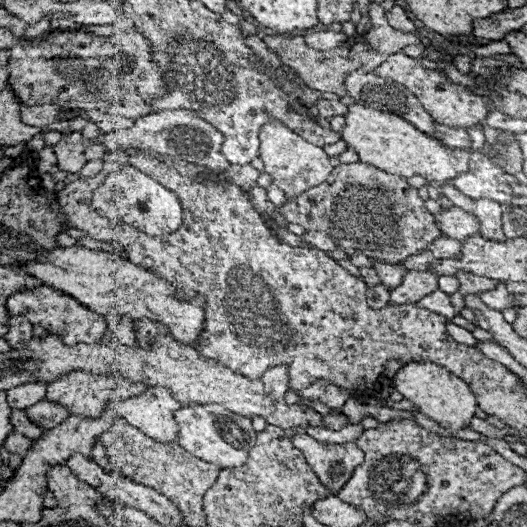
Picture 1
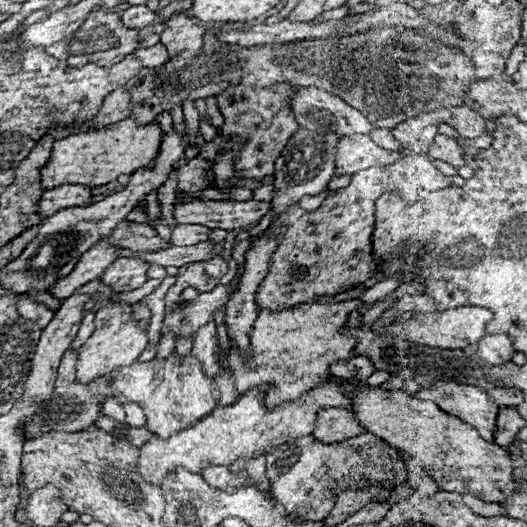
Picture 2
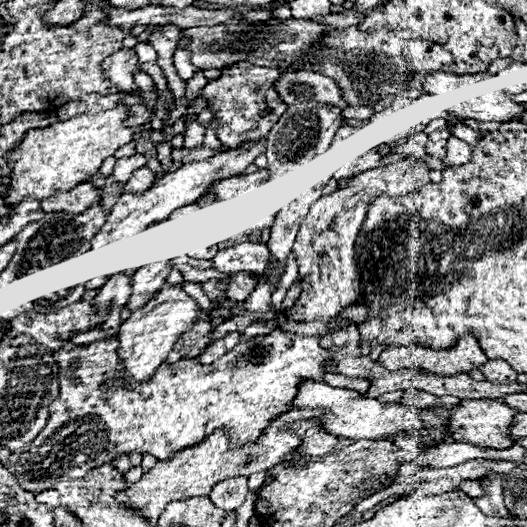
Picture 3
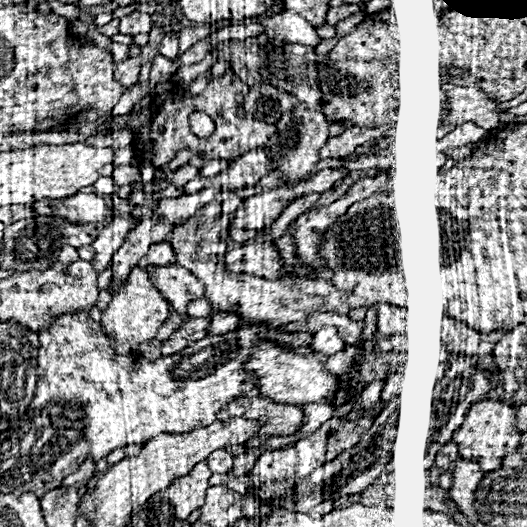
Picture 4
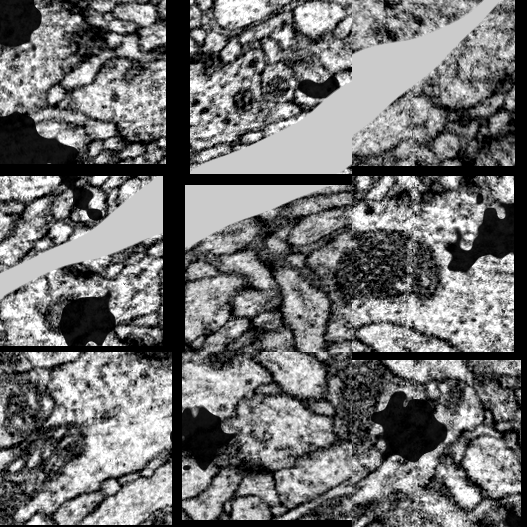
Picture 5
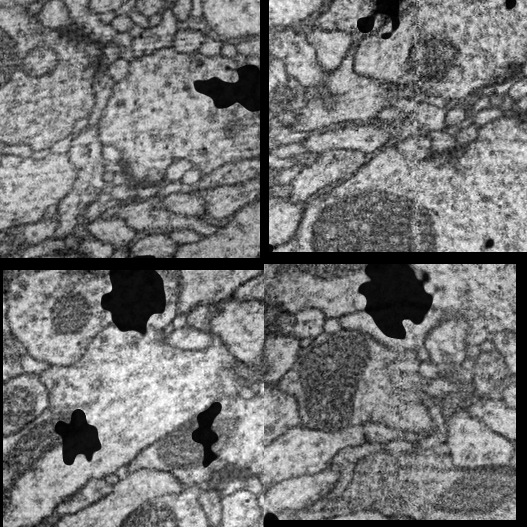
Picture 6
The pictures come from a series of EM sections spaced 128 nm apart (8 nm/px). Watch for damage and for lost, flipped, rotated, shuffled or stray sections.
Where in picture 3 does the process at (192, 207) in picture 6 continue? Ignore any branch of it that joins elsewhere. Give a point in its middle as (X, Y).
(114, 292)

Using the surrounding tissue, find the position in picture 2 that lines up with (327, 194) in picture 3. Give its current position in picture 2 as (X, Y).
(333, 197)

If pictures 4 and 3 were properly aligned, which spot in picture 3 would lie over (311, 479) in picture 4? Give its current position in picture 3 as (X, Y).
(329, 496)

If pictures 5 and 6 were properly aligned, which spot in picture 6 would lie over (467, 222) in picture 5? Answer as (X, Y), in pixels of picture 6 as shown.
(467, 182)

